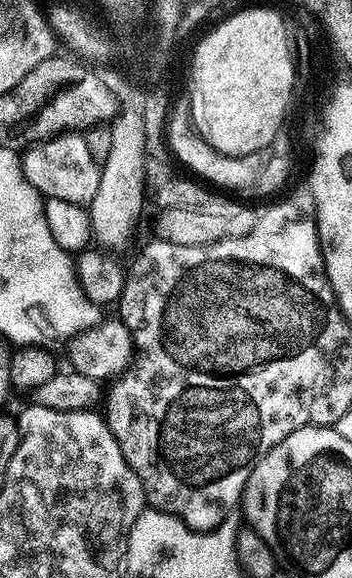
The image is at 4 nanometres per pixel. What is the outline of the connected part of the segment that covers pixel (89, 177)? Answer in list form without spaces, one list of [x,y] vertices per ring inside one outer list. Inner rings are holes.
[[[62,132],[26,147],[21,154],[23,178],[44,199],[69,200],[69,204],[87,206],[97,193],[100,163],[89,156],[89,144],[79,132]]]

